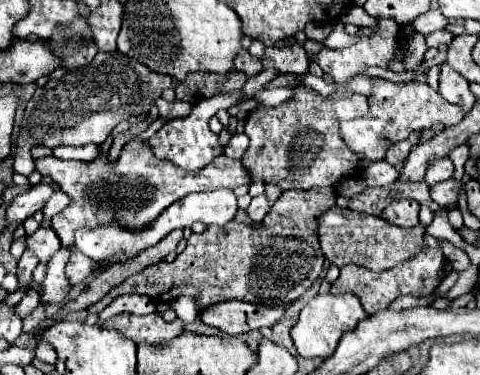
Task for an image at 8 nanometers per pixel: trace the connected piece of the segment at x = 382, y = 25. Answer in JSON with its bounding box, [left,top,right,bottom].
[316,19,402,85]

